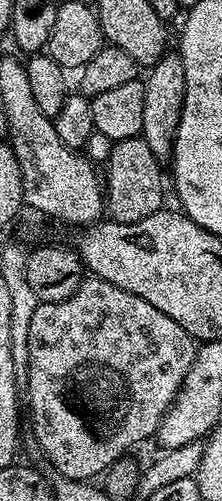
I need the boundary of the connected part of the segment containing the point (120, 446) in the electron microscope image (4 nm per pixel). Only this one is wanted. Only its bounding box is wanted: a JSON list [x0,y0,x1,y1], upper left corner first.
[26,275,197,481]

